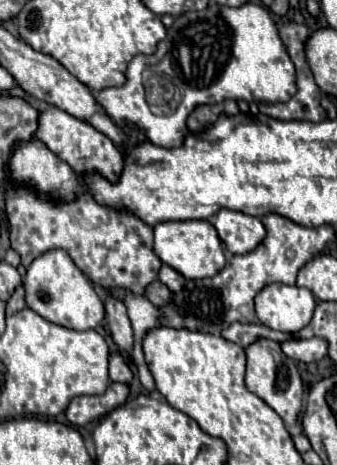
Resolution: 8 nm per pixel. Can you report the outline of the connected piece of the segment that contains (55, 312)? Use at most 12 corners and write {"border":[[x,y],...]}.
{"border":[[56,248],[24,276],[26,306],[72,330],[96,328],[104,304]]}

